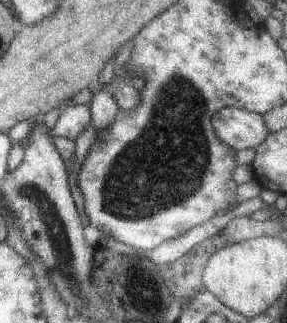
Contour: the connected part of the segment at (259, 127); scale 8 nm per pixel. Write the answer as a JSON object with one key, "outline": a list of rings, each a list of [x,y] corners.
{"outline":[[[224,107],[212,117],[216,137],[231,150],[255,149],[270,134],[263,115],[234,107]]]}

